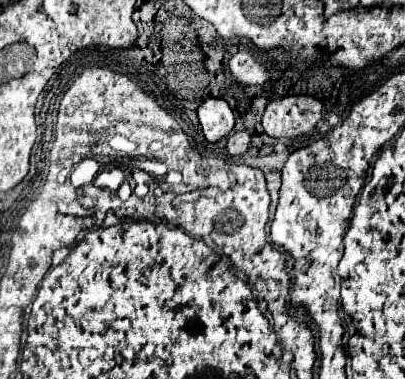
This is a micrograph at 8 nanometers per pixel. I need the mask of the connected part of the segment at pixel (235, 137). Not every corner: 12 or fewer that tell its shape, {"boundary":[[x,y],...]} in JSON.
{"boundary":[[234,131],[227,137],[227,151],[240,156],[250,143],[248,131]]}

